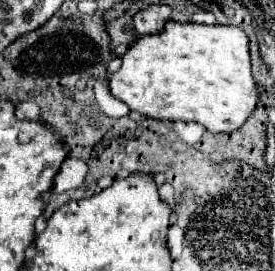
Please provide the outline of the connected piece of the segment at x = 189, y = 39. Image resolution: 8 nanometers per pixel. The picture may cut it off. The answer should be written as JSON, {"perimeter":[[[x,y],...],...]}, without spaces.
{"perimeter":[[[169,20],[163,32],[139,36],[121,56],[121,68],[111,74],[109,88],[131,112],[155,120],[199,122],[209,132],[237,130],[257,104],[251,76],[249,40],[237,26],[201,26]]]}

